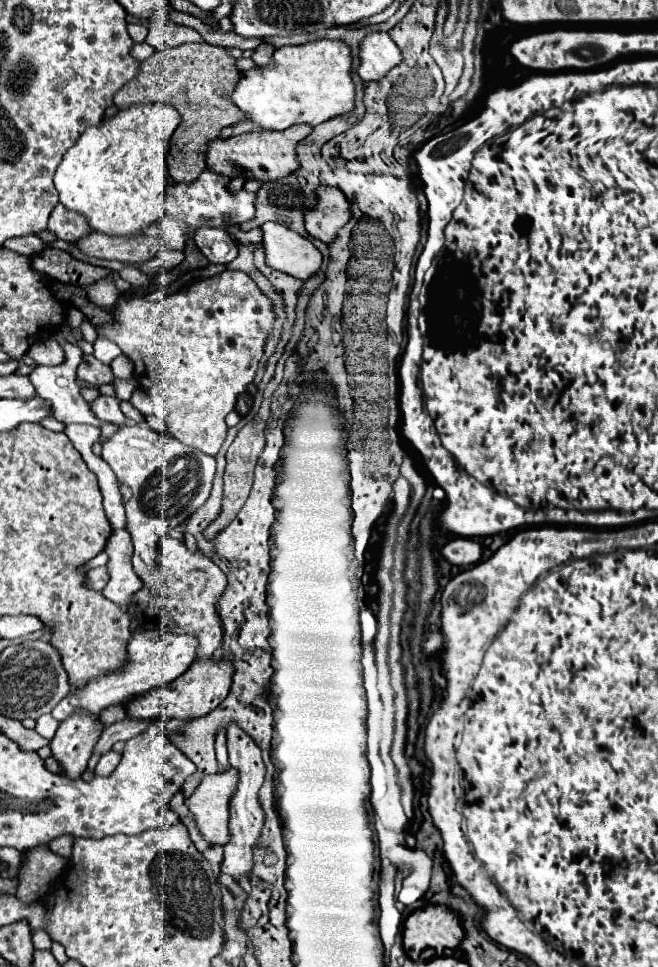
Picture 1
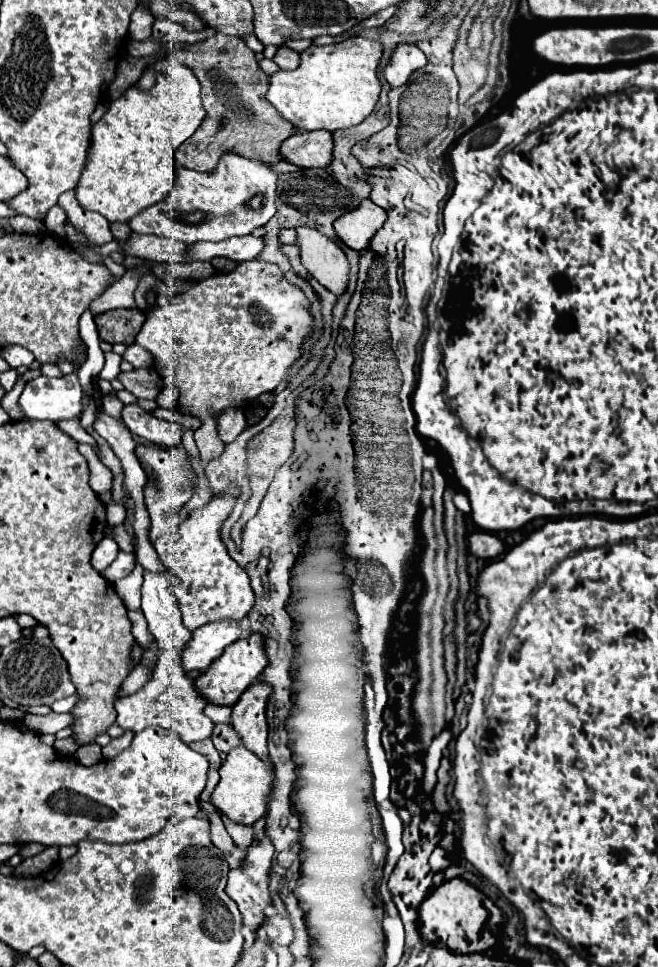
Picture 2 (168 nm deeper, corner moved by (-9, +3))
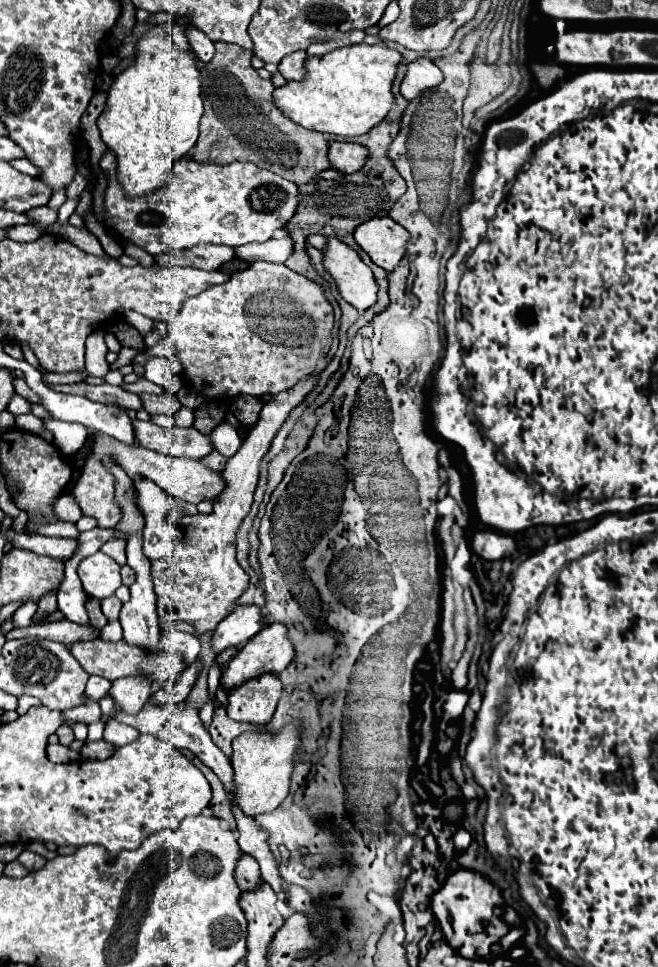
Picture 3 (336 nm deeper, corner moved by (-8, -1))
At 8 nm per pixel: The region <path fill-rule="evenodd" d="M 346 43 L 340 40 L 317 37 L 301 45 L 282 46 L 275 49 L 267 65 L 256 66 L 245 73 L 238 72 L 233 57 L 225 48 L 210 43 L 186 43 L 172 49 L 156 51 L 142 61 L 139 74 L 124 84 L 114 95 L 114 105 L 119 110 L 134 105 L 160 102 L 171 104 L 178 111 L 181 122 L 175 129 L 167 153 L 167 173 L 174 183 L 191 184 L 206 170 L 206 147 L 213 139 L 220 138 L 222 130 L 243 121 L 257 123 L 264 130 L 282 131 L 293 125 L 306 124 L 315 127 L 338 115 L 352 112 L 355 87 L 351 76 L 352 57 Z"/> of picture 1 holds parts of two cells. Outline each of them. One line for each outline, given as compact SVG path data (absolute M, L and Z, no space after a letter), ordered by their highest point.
M321 37L301 45L279 47L267 65L253 67L240 75L231 92L232 103L264 130L282 131L298 124L315 127L352 112L355 87L350 74L351 56L346 43Z
M206 42L186 43L164 51L154 50L149 59L142 61L135 79L124 84L114 95L114 105L119 110L167 102L178 111L181 122L172 136L166 160L168 177L172 182L193 183L206 170L205 155L209 142L220 138L224 128L248 120L231 100L231 92L242 74L235 67L235 61L225 48Z

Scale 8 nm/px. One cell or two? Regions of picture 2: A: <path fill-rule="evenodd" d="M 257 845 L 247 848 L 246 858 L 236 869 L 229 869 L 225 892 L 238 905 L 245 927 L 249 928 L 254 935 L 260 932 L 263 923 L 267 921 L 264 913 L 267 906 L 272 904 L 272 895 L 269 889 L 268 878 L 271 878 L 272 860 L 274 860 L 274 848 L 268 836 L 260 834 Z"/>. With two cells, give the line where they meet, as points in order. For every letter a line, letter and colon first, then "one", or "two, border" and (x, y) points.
A: one

